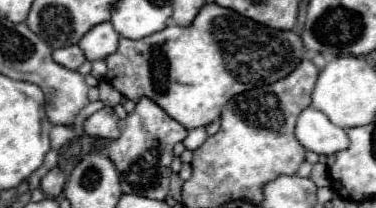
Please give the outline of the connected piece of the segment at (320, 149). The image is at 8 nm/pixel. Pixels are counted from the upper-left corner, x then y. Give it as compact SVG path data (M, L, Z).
M305 108L295 126L295 138L315 154L337 154L349 146L349 136L343 128L335 126L323 112Z

